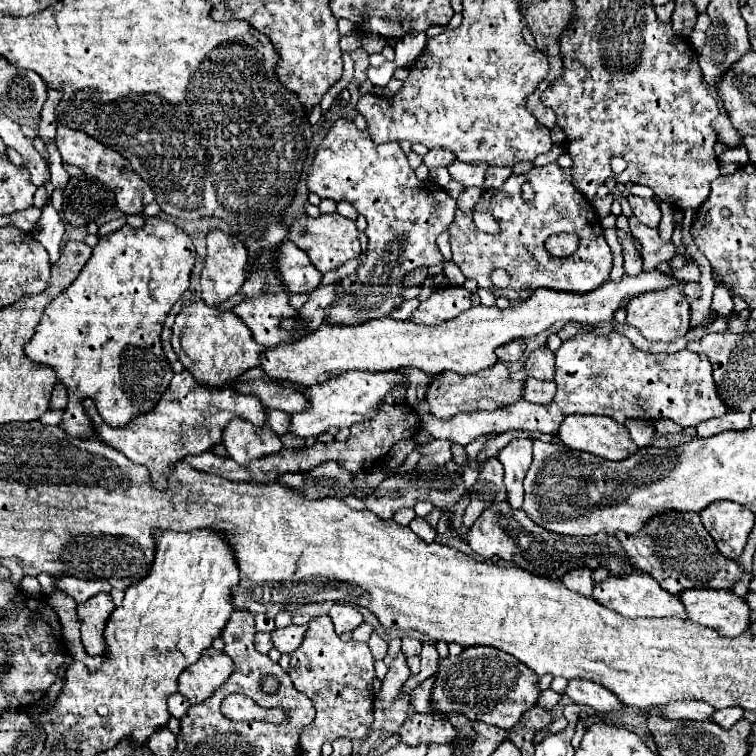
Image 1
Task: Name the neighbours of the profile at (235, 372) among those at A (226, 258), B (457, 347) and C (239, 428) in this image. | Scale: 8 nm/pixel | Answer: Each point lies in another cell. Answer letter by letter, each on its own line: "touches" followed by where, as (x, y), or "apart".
A: touches (209, 305)
B: touches (260, 357)
C: apart

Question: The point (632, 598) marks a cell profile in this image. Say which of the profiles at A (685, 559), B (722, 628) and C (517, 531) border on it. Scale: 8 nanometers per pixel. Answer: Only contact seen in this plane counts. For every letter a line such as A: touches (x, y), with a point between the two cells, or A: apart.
A: touches (657, 582)
B: touches (683, 606)
C: touches (623, 574)

